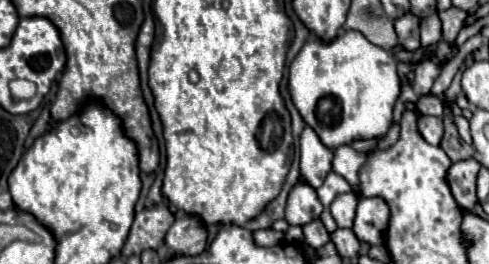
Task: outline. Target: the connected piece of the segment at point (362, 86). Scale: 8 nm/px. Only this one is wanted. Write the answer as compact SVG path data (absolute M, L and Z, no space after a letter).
M342 31L330 43L308 41L302 47L290 65L288 91L304 123L334 151L358 139L384 139L402 85L392 53L370 43L360 31Z

